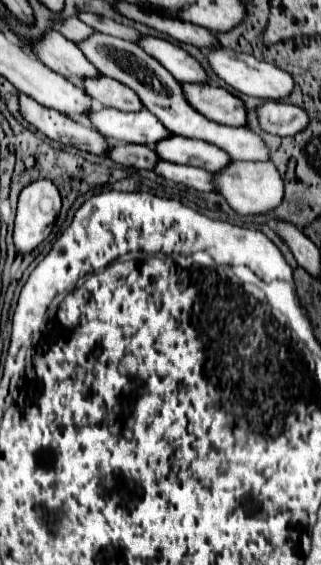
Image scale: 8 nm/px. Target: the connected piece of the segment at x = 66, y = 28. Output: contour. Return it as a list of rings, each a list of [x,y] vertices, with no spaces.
[[[76,16],[72,18],[66,18],[66,20],[60,20],[60,18],[54,18],[52,20],[52,28],[60,34],[64,34],[68,40],[72,42],[80,42],[84,40],[88,34],[92,34],[94,30],[90,26],[86,26],[84,22],[80,22]]]

